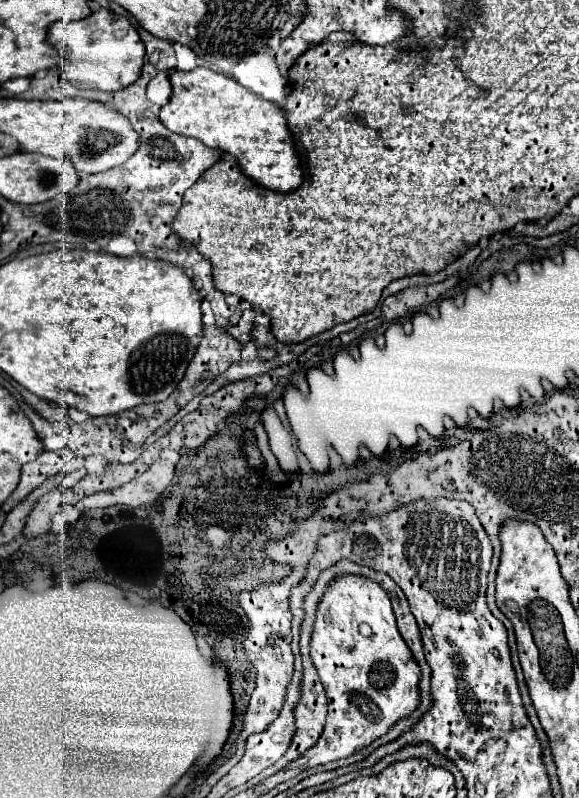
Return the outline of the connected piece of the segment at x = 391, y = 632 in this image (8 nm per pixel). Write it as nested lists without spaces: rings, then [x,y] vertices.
[[[342,576],[328,586],[318,606],[310,654],[320,674],[320,680],[326,686],[330,710],[318,744],[306,752],[304,762],[292,762],[284,770],[286,778],[292,778],[290,774],[298,774],[318,764],[328,764],[340,758],[348,758],[350,754],[370,746],[374,740],[384,736],[398,720],[410,716],[420,706],[420,674],[422,674],[420,666],[398,632],[388,594],[380,586],[376,586],[376,582],[364,576]]]

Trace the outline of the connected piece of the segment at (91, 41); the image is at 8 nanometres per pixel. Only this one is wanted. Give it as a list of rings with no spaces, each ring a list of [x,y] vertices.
[[[104,8],[92,12],[86,20],[54,22],[48,40],[54,46],[60,44],[64,48],[66,64],[62,66],[62,72],[72,86],[116,92],[130,86],[140,76],[144,60],[144,44],[136,28],[128,22],[128,18],[110,14]]]

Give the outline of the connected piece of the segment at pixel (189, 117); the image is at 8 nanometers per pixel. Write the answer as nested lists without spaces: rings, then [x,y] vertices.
[[[196,66],[190,72],[170,72],[170,82],[172,82],[172,96],[170,102],[166,106],[162,106],[160,110],[160,120],[164,120],[164,126],[168,126],[168,130],[176,132],[176,134],[184,134],[184,136],[192,136],[198,138],[200,142],[204,142],[210,148],[218,148],[222,152],[228,152],[232,156],[236,156],[246,172],[246,176],[250,176],[254,182],[258,182],[260,186],[274,190],[274,192],[292,192],[302,184],[302,166],[300,166],[300,158],[294,146],[294,138],[292,132],[288,128],[288,120],[286,120],[286,112],[270,102],[264,100],[262,96],[246,90],[244,86],[240,86],[234,78],[214,72],[206,66]]]

